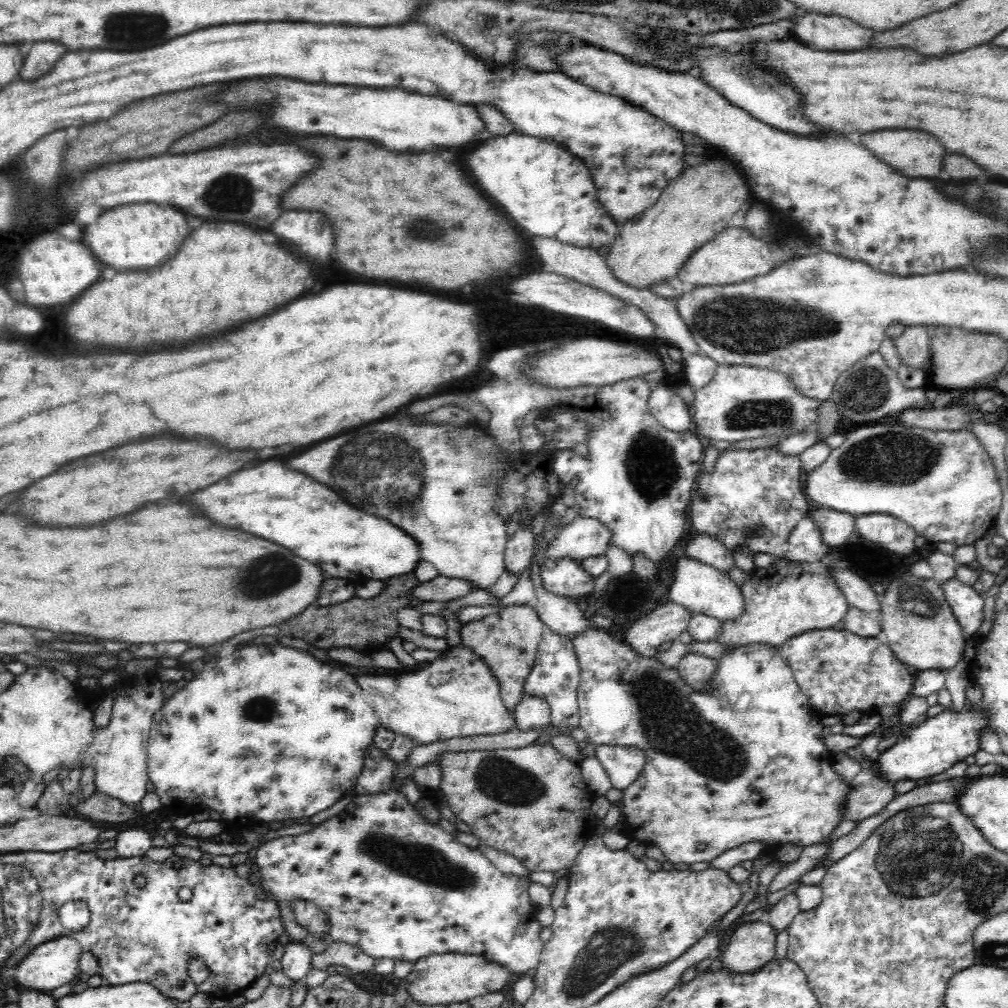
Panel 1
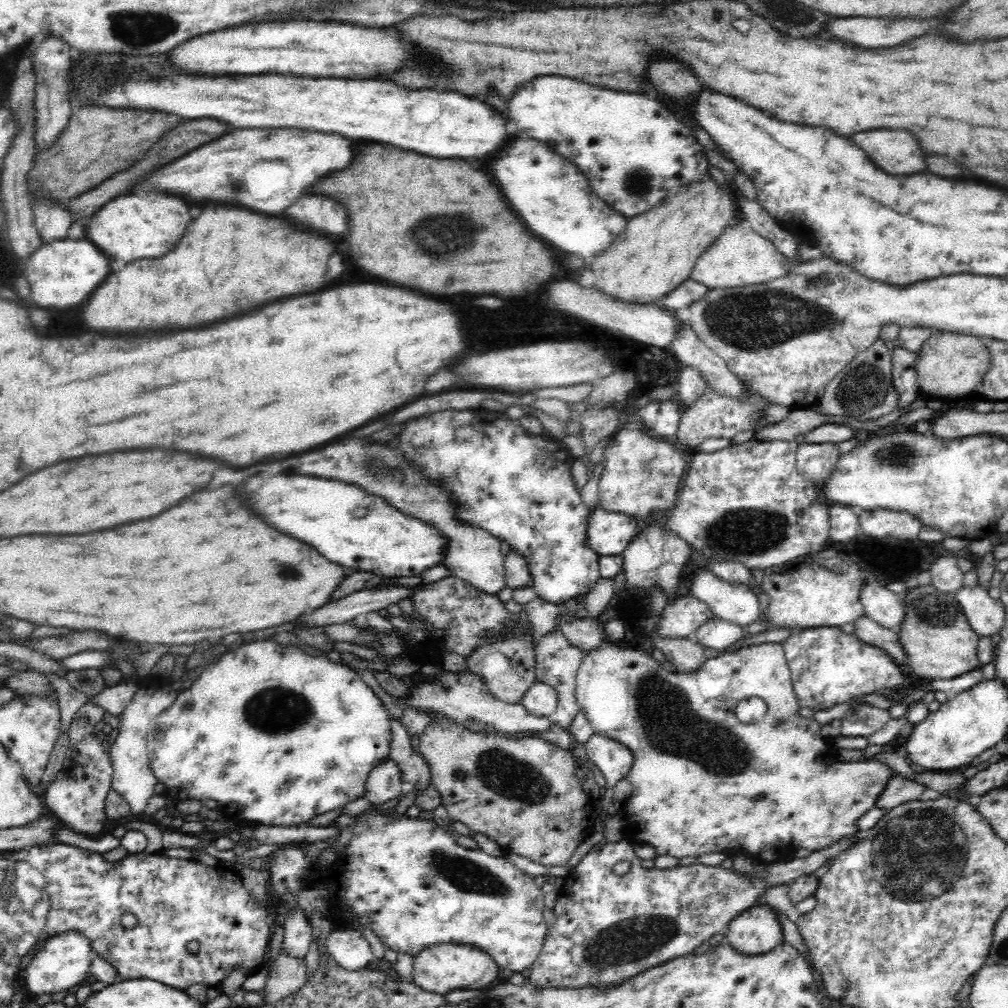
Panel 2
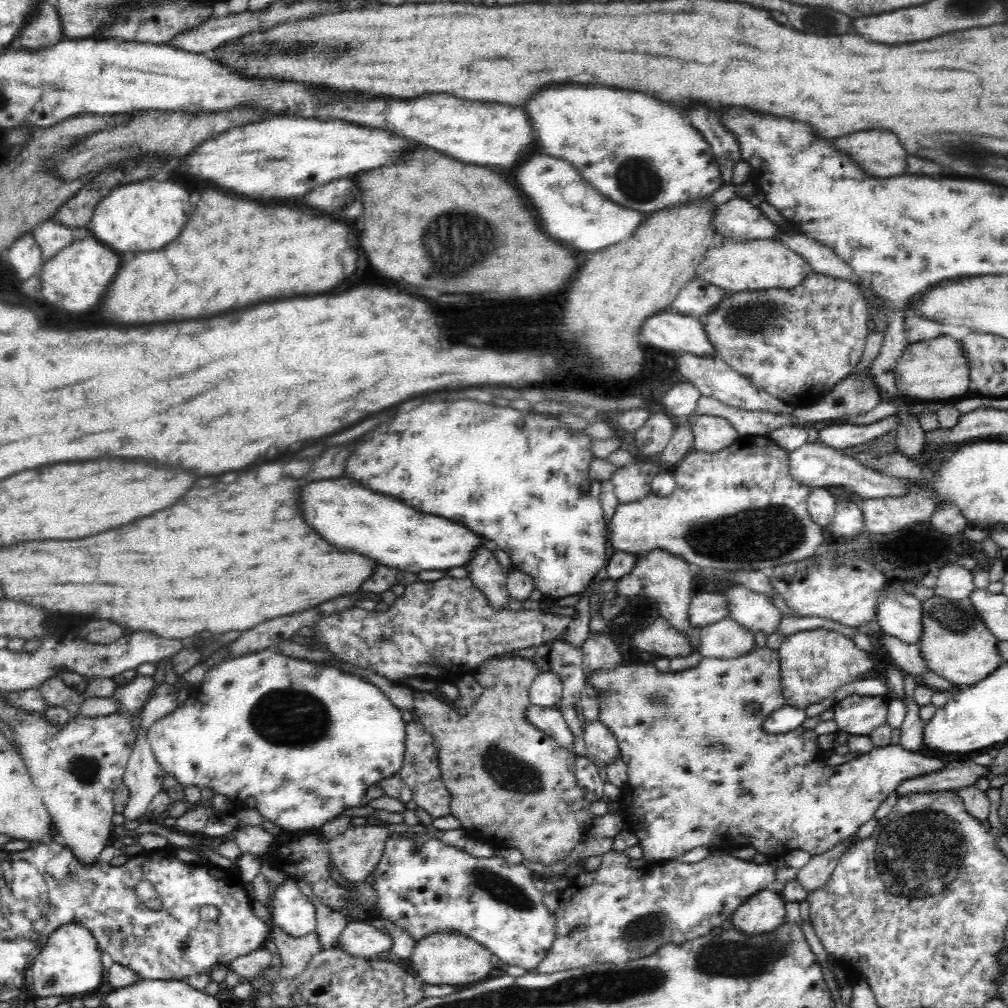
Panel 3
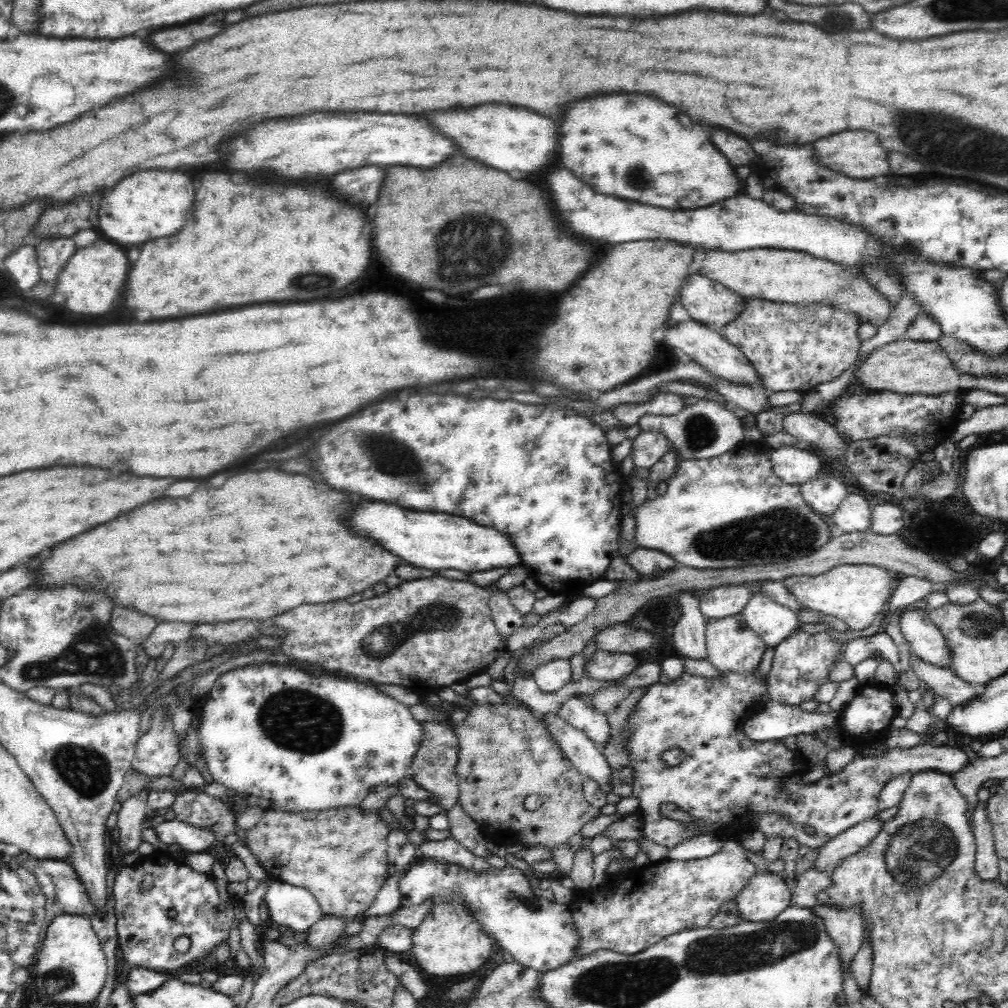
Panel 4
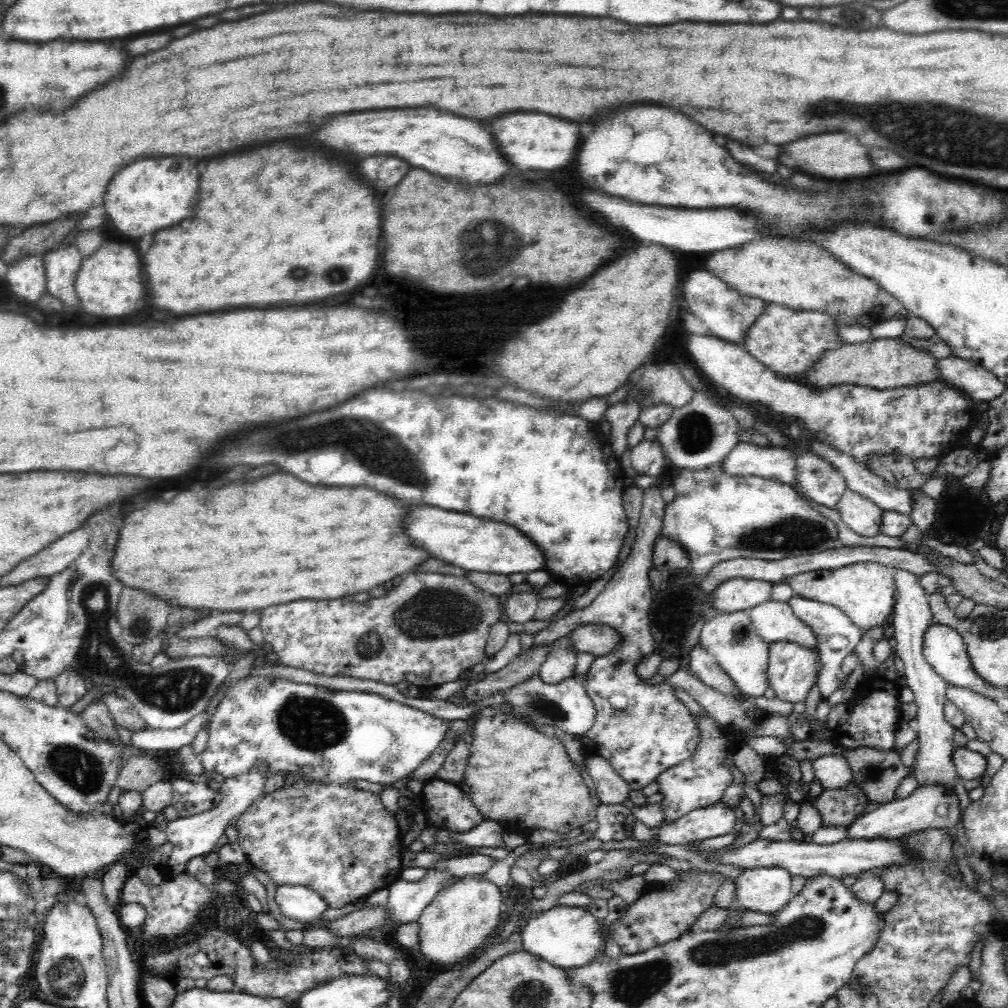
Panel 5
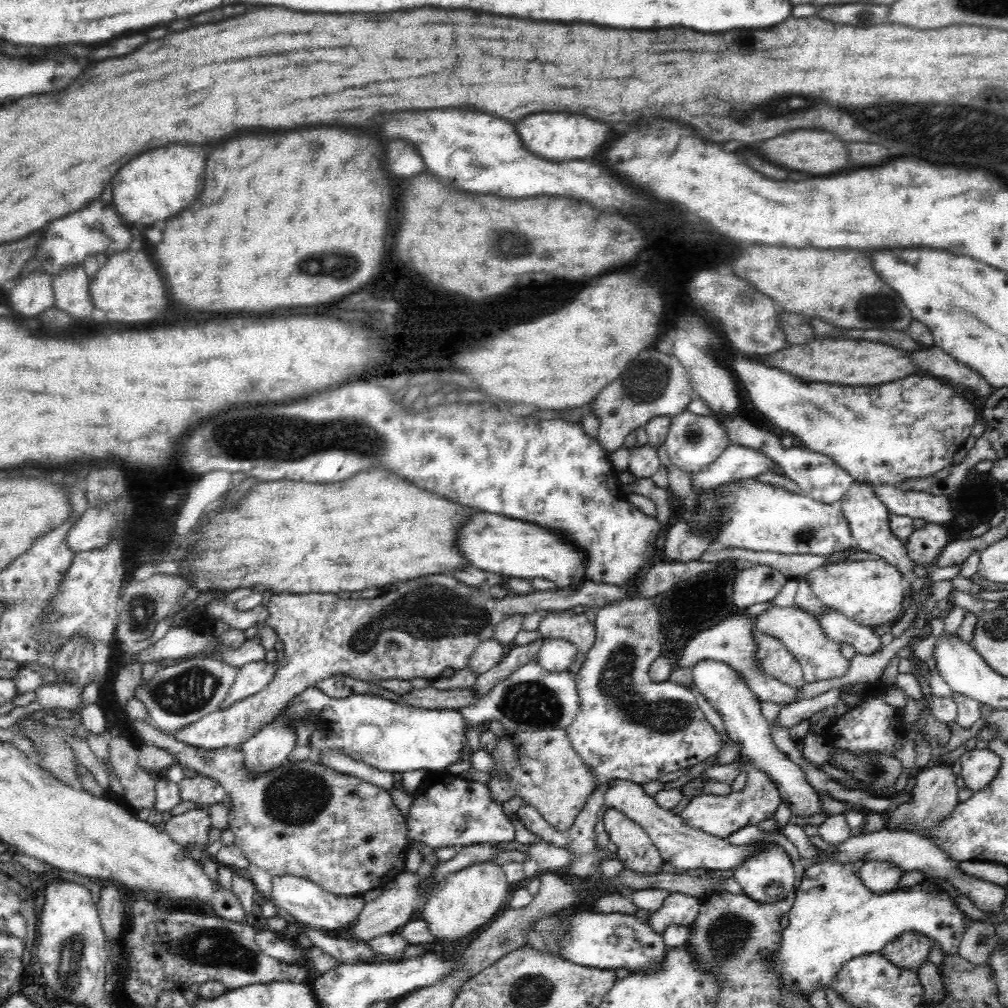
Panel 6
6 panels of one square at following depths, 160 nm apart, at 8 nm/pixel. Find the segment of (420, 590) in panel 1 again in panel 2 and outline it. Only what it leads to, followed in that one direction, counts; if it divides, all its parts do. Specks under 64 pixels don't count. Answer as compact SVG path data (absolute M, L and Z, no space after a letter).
M423 583L410 587L386 586L355 592L342 600L326 603L318 610L298 618L298 622L310 626L327 626L342 624L357 616L365 616L368 612L383 613L391 604L399 604L401 600L411 600L412 595L418 589L423 589L423 586Z

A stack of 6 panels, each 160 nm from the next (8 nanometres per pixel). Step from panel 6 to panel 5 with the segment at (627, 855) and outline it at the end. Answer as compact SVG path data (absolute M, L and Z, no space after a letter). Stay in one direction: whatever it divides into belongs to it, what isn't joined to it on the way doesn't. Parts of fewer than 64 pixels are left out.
M598 804L594 808L595 820L599 827L596 839L602 842L620 842L629 838L632 831L632 824L637 818L632 814L631 809L623 805Z

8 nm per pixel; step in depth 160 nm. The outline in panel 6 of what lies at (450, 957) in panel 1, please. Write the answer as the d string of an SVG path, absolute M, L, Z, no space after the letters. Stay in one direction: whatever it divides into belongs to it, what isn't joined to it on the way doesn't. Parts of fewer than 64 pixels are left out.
M487 861L450 874L431 891L428 901L422 911L417 913L417 917L426 923L426 928L435 942L452 944L461 942L472 932L482 930L495 919L508 898L510 885L503 869Z

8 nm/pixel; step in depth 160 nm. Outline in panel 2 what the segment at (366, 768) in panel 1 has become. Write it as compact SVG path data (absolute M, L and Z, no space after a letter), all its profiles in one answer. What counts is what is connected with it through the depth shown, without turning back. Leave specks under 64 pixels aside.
M388 757L384 758L383 762L378 762L368 772L363 797L372 804L382 805L395 796L404 795L407 789L398 765Z

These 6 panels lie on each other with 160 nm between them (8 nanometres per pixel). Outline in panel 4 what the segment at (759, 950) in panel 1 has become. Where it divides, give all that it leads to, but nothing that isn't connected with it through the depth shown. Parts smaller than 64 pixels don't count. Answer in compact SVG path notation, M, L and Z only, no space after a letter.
M756 874L746 883L744 890L738 894L735 903L740 920L746 922L766 922L780 916L790 906L791 890L786 887L783 874Z

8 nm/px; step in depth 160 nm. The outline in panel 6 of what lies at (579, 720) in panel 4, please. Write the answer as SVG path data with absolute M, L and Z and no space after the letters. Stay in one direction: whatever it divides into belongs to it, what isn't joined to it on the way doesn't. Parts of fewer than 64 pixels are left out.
M537 661L521 666L508 678L493 686L488 694L476 701L476 704L460 710L460 715L464 719L464 746L460 752L461 758L470 760L474 750L472 740L478 740L476 728L478 724L486 720L498 720L507 730L565 730L572 724L581 707L575 684L575 677L569 670L550 673L544 670Z

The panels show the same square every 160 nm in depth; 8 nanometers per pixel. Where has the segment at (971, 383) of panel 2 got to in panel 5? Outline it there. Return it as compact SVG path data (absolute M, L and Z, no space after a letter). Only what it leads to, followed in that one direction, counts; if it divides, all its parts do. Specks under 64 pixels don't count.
M876 339L851 345L844 343L834 352L826 352L822 360L806 374L805 384L815 388L837 385L854 385L877 390L918 388L932 382L943 382L938 360L922 348L914 348L909 342L898 339Z

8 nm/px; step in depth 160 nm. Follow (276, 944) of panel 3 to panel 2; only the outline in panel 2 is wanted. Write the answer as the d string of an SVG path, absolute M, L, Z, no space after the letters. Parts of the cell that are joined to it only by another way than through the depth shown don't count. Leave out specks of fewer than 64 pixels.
M286 953L275 955L274 974L268 976L260 1000L263 1005L274 1005L294 995L307 983L305 961L288 957Z

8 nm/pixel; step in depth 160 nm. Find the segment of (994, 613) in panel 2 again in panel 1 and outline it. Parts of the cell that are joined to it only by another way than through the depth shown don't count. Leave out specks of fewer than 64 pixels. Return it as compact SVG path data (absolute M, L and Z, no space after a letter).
M955 577L940 584L946 603L950 605L952 614L956 617L964 636L975 637L982 620L982 605L984 599L980 593Z

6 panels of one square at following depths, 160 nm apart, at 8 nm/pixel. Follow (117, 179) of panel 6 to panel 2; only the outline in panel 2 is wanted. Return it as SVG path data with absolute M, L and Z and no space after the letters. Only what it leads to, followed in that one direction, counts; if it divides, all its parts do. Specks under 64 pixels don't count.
M127 192L98 209L86 225L86 238L92 240L104 256L130 264L134 260L160 258L162 254L170 252L184 236L190 220L190 208L176 195L156 192L134 195Z

